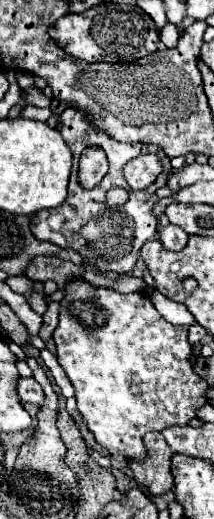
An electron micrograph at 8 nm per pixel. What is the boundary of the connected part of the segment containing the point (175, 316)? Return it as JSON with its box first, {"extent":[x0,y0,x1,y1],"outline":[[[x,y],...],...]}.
{"extent":[152,292,194,326],"outline":[[[152,292],[152,304],[156,306],[158,312],[162,312],[162,316],[172,322],[172,324],[186,324],[186,326],[192,326],[194,324],[194,316],[188,312],[188,308],[184,304],[178,304],[178,302],[172,302],[168,300],[164,294],[160,292]]]}

